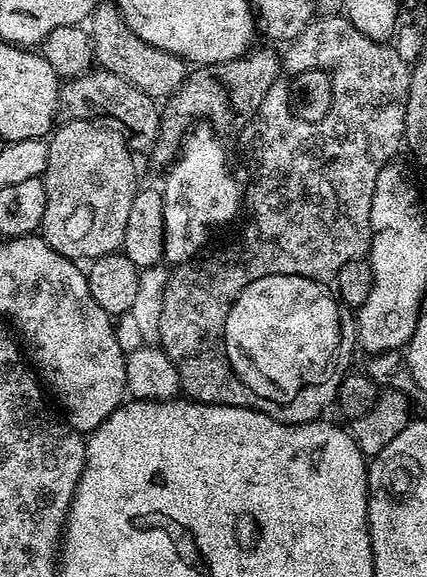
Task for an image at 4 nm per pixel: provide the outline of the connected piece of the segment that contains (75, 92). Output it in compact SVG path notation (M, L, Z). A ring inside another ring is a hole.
M94 67L78 77L61 82L58 90L59 122L106 119L102 117L115 117L119 121L117 124L127 134L135 133L136 136L142 137L142 145L146 151L153 150L158 141L158 129L162 125L159 102L144 91L132 87L132 83L120 79L120 75L112 75L107 69Z

